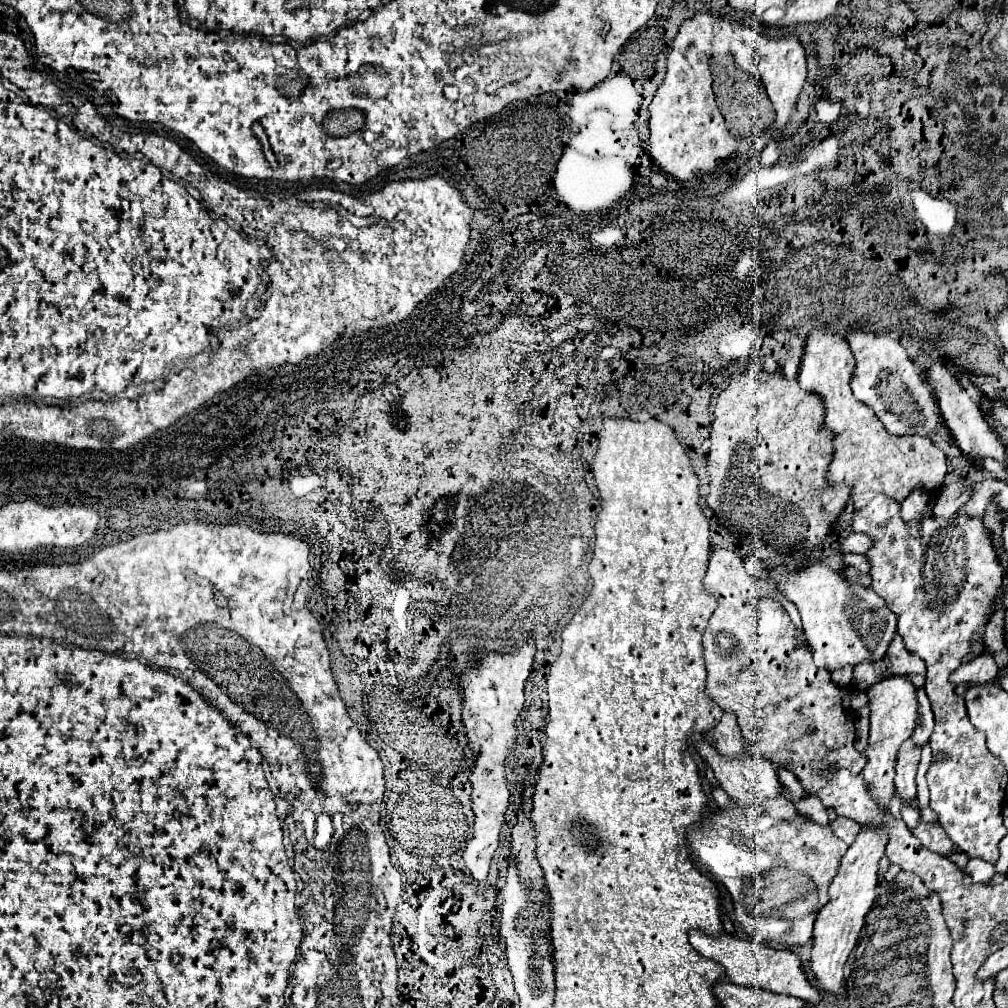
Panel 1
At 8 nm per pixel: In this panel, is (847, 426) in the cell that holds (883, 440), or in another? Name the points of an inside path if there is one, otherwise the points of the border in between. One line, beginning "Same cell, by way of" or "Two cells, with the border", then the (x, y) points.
Same cell, by way of (866, 430)

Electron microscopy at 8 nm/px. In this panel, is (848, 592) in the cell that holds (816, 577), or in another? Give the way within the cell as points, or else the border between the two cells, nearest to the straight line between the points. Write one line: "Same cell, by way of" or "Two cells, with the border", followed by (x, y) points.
Same cell, by way of (831, 582)

